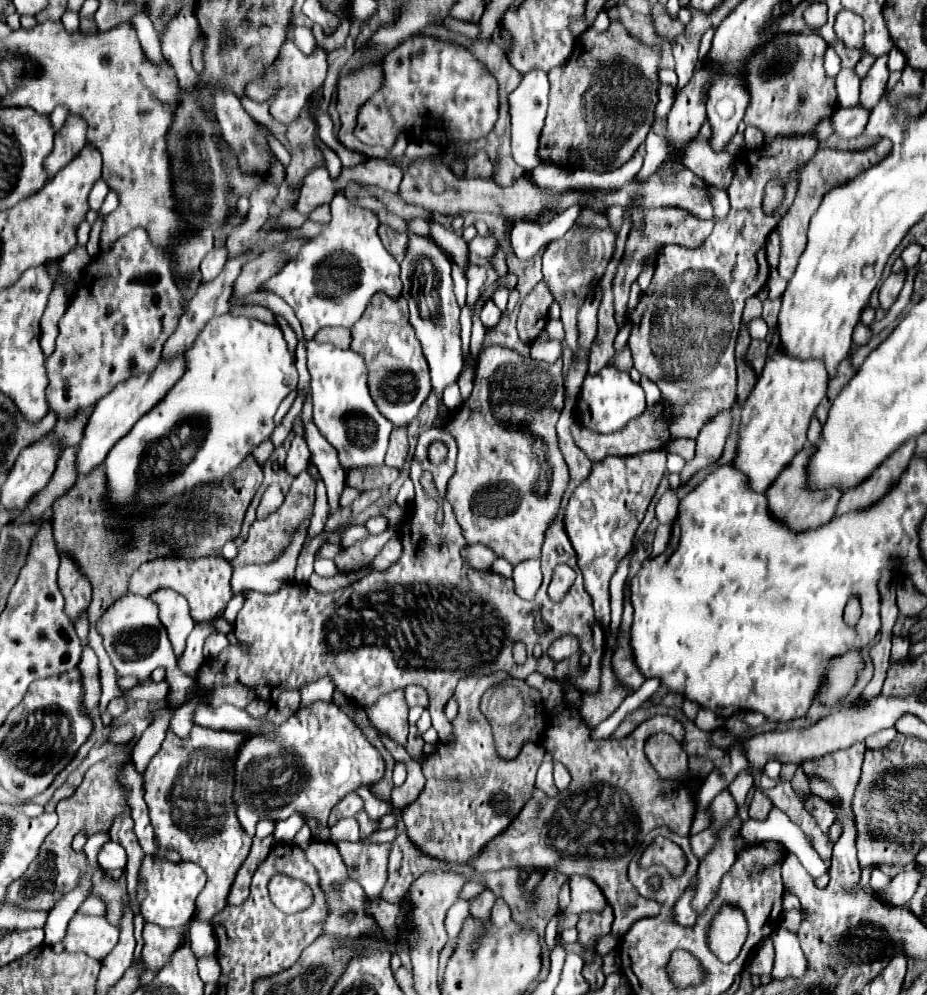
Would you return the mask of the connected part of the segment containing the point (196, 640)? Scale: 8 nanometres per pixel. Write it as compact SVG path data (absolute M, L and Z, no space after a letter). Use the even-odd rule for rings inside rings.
M196 626L194 630L192 630L192 634L188 636L188 644L186 644L186 650L184 650L184 654L182 654L182 658L180 658L180 670L184 672L184 674L190 674L190 672L194 672L198 666L202 666L202 662L204 662L204 656L202 656L202 646L204 646L204 640L208 638L210 635L210 630L206 630L206 628L202 628L202 626Z

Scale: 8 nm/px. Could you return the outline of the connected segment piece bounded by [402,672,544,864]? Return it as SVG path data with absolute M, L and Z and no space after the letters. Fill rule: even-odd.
M496 672L492 676L468 676L462 678L455 688L454 696L459 708L457 716L451 721L453 732L456 734L456 744L452 748L438 748L438 752L422 764L424 776L426 776L426 786L418 800L408 804L402 810L402 820L406 824L408 838L426 854L448 860L448 862L458 862L458 864L468 864L492 838L496 838L502 830L508 828L508 824L516 818L516 814L524 808L524 804L530 800L532 790L534 790L534 778L536 770L542 762L544 756L544 746L542 744L530 744L526 742L520 750L520 754L512 760L504 760L496 754L494 744L492 744L492 732L488 720L480 712L480 698L482 694L494 686L500 684L508 674L506 672Z

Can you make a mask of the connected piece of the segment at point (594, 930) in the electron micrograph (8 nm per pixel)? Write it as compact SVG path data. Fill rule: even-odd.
M606 906L602 912L584 912L576 924L576 930L578 930L578 942L594 952L594 946L596 946L596 938L600 936L606 936L610 932L610 926L612 926L612 920L614 920L614 914L612 914L612 908Z

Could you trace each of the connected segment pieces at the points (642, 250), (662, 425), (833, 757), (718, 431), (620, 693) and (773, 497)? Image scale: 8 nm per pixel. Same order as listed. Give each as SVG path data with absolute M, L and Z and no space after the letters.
M652 208L648 212L644 212L644 228L642 230L632 230L630 238L626 242L626 254L618 266L618 274L614 280L614 310L616 310L616 322L618 326L622 326L624 318L626 318L626 304L628 304L628 294L630 294L630 286L632 282L638 278L638 274L642 272L642 264L656 256L660 248L669 244L677 244L684 248L698 248L704 244L704 240L708 238L708 234L712 232L712 222L702 222L694 216L690 216L688 212L676 210L676 208Z
M660 398L652 408L646 408L646 412L642 412L638 418L630 420L630 424L626 428L622 428L620 432L614 434L598 434L598 432L590 432L588 428L582 426L572 426L572 438L574 444L592 460L604 460L606 456L634 456L634 454L642 454L642 452L650 452L650 450L662 450L672 442L670 436L670 420L672 420L674 412L672 412L672 404L666 398Z
M852 744L846 750L830 752L822 758L806 760L802 768L806 774L818 774L820 778L828 780L836 788L838 796L844 800L846 812L850 812L850 800L854 796L854 788L860 778L864 750L866 750L864 744Z
M724 412L722 416L718 416L714 422L706 424L696 440L696 456L692 462L686 462L684 470L680 472L680 486L684 486L698 470L714 464L724 450L726 444L726 436L730 430L730 422L732 422L732 414Z
M604 666L602 670L602 684L600 684L600 692L596 696L588 696L582 700L580 704L580 718L588 728L596 728L602 720L606 720L620 704L626 696L630 696L634 690L628 690L626 686L618 684L618 680L614 680L614 672L612 666Z
M806 448L806 450L798 452L798 456L794 456L792 464L788 464L778 474L774 484L770 484L770 488L766 490L770 512L774 514L774 518L782 520L786 526L790 526L796 532L812 530L812 528L818 528L818 526L830 522L832 516L836 514L836 506L842 496L842 492L838 492L838 488L826 488L826 490L810 488L810 482L806 480L806 464L810 464L812 452L814 452L814 448Z

